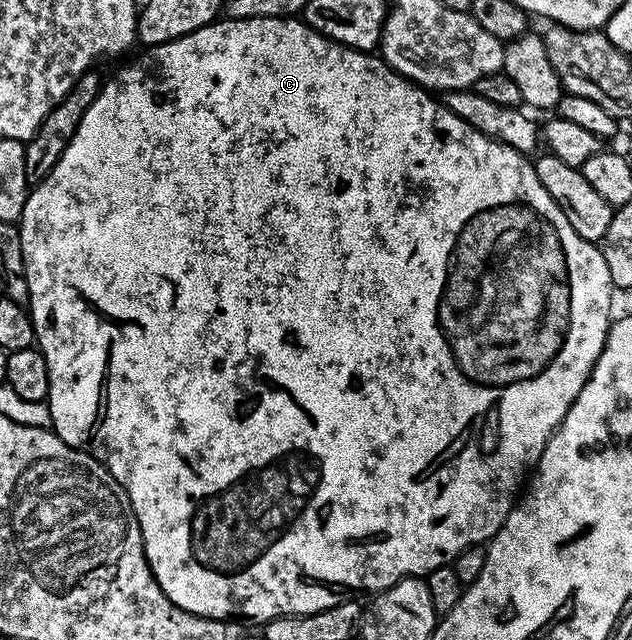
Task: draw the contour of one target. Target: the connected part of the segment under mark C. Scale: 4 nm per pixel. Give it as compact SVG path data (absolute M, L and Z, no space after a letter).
M292 16L292 17L289 17L289 18L227 18L227 19L226 19L226 20L216 20L216 21L214 21L214 22L210 22L210 23L209 23L209 25L208 25L208 26L202 26L202 27L201 27L201 28L197 28L197 32L189 32L189 33L188 33L188 34L186 34L186 35L185 35L185 36L181 36L181 37L180 37L180 38L178 38L178 39L177 39L177 40L173 40L173 41L172 41L172 42L166 42L166 43L165 43L165 44L161 44L161 45L160 45L160 46L153 46L153 47L150 47L150 49L148 49L148 50L147 50L147 51L146 51L146 52L143 52L143 53L147 53L147 54L143 54L143 55L141 55L141 56L140 56L140 58L139 58L139 59L137 59L137 60L136 60L136 62L131 62L131 63L129 63L129 64L128 64L128 66L127 66L127 67L125 67L125 68L124 68L124 70L119 70L119 71L117 71L117 72L116 72L116 74L115 74L115 75L113 75L113 76L112 76L112 78L111 78L111 82L107 82L107 81L104 81L104 82L103 82L103 83L102 83L102 85L100 85L100 88L99 88L99 95L98 95L98 96L97 96L97 97L95 97L95 99L94 99L94 100L93 100L93 104L89 104L89 112L85 112L85 116L81 116L81 124L77 124L77 132L76 132L76 133L75 133L75 135L74 135L74 136L73 136L73 140L69 140L69 148L65 148L65 152L64 152L64 153L63 153L63 155L62 155L62 156L61 156L61 160L57 160L57 164L56 164L56 165L55 165L55 167L54 167L54 168L53 168L53 172L49 172L49 176L45 176L45 180L44 180L44 181L43 181L43 182L36 182L36 183L34 183L34 185L32 185L32 186L31 186L31 187L30 187L30 190L29 190L29 193L28 193L28 195L27 195L27 199L26 199L26 200L25 200L25 208L24 208L24 209L23 209L23 214L22 214L22 216L21 216L21 217L19 217L19 221L18 221L18 223L17 223L17 225L18 225L18 228L19 228L19 235L20 235L20 236L21 236L21 252L22 252L22 253L23 253L23 259L24 259L24 260L25 260L25 268L24 268L24 269L23 269L23 272L24 272L24 274L26 274L26 275L27 275L27 283L28 283L28 284L29 284L29 296L28 296L28 297L27 297L27 302L28 302L28 303L29 303L29 313L30 313L30 315L31 315L31 323L32 323L32 324L33 324L33 328L34 328L34 329L35 329L35 341L36 341L36 343L37 343L37 348L38 348L38 349L39 349L39 351L40 351L40 352L41 352L41 353L42 353L42 354L43 354L43 355L44 355L44 356L45 356L45 364L46 364L46 365L47 365L47 367L48 367L48 368L49 368L49 392L48 392L48 393L47 393L47 397L46 397L46 399L45 399L45 401L46 401L46 404L47 404L47 406L48 406L48 408L50 408L50 410L51 410L51 426L52 426L52 427L53 427L53 429L54 429L54 431L55 431L55 433L56 433L56 434L58 434L58 436L59 436L59 438L60 438L60 440L62 440L62 441L63 441L63 442L64 442L64 443L65 443L65 444L69 444L69 445L70 445L70 446L72 446L72 447L73 447L73 448L77 448L77 449L78 449L78 450L84 450L84 451L85 451L85 453L86 453L86 454L91 454L91 455L92 455L92 456L93 456L93 457L95 457L95 458L96 458L96 459L97 459L97 461L99 461L99 462L100 462L100 463L101 463L101 465L103 465L103 466L104 466L104 467L105 467L105 468L106 468L106 470L107 470L107 471L109 471L109 473L111 473L111 474L112 474L112 475L113 475L113 476L114 476L114 478L116 478L116 479L117 479L117 481L119 481L119 482L120 482L120 484L122 484L122 486L123 486L123 487L124 487L124 488L125 488L125 492L126 492L126 493L127 493L127 495L128 495L128 496L129 496L129 500L130 500L130 501L131 501L131 507L132 507L132 508L133 508L133 512L134 512L134 513L135 513L135 515L136 515L136 516L137 516L137 520L138 520L138 521L139 521L139 527L140 527L140 528L141 528L141 532L142 532L142 533L143 533L143 551L144 551L144 552L145 552L145 556L146 556L146 557L147 557L147 563L148 563L148 564L149 564L149 568L150 568L150 569L151 569L151 571L152 571L152 572L153 572L153 576L154 576L154 577L155 577L155 579L156 579L156 580L157 580L157 584L158 584L158 585L159 585L159 587L160 587L160 588L161 588L161 592L165 592L165 596L169 596L169 600L173 600L173 604L177 604L177 605L178 605L178 606L179 606L179 607L180 607L180 608L181 608L181 609L183 609L183 610L188 610L188 611L189 611L189 612L190 612L190 613L191 613L191 614L199 614L199 615L201 615L201 617L203 617L203 618L218 618L218 619L220 619L220 620L232 620L232 619L231 619L231 618L252 618L252 620L253 620L253 621L255 621L255 622L256 622L256 624L262 624L262 623L265 623L265 622L268 622L268 621L269 621L269 620L273 620L273 619L274 619L274 618L280 618L280 617L281 617L281 616L282 616L282 615L283 615L283 614L316 614L316 613L317 613L317 612L321 612L321 611L322 611L322 610L328 610L328 609L329 609L329 608L333 608L333 607L334 607L334 606L336 606L336 605L337 605L337 604L341 604L341 603L342 603L342 602L346 602L346 601L348 601L348 599L350 599L350 598L351 598L351 597L352 597L352 595L354 595L354 594L351 594L351 593L353 593L353 592L354 592L354 590L371 590L371 591L370 591L370 592L378 592L378 591L381 591L381 590L388 590L388 589L389 589L389 587L391 587L391 586L392 586L392 585L393 585L393 584L397 584L397 583L398 583L398 582L399 582L399 579L401 579L401 578L413 578L413 577L416 577L416 576L426 576L426 575L427 575L427 574L428 574L428 573L429 573L429 572L430 572L430 570L432 570L432 569L433 569L433 568L437 568L437 567L438 567L438 566L446 566L446 565L448 565L448 564L451 564L451 563L454 563L454 560L455 560L455 558L456 558L456 556L458 556L458 554L460 554L460 553L461 553L461 552L462 552L462 550L463 550L463 549L464 549L464 548L465 548L465 547L466 547L466 546L478 546L478 545L480 545L480 544L483 544L483 543L486 543L486 542L487 542L487 541L488 541L488 540L490 540L490 539L492 539L492 538L494 538L494 537L495 537L495 534L496 534L496 533L497 533L497 531L499 531L499 529L501 529L501 527L502 527L502 526L503 526L503 522L504 522L504 520L506 520L506 518L507 518L507 517L508 517L508 516L509 516L509 512L510 512L510 511L511 511L511 508L512 508L512 506L514 506L514 505L515 505L515 503L516 503L516 501L517 501L517 495L518 495L518 494L519 494L519 493L520 493L520 490L521 490L521 487L522 487L522 486L523 486L523 485L524 485L524 482L525 482L525 475L526 475L526 474L527 474L527 473L528 473L528 470L529 470L529 468L531 468L531 467L534 467L534 465L535 465L535 463L536 463L536 462L538 462L538 461L539 461L539 457L540 457L540 456L541 456L541 452L542 452L542 451L543 451L543 449L544 449L544 448L545 448L545 444L546 444L546 443L547 443L547 442L548 442L548 440L550 440L550 439L551 439L551 435L552 435L552 434L554 434L554 433L555 433L555 430L556 430L556 428L557 428L557 427L559 427L559 425L560 425L560 424L561 424L561 420L562 420L562 419L563 419L563 417L564 417L564 416L565 416L565 415L567 415L567 413L568 413L568 412L569 412L569 408L570 408L570 407L571 407L571 405L572 405L572 404L573 404L573 400L577 400L577 396L578 396L578 395L579 395L579 393L580 393L580 392L581 392L581 388L582 388L582 387L583 387L583 386L584 386L584 384L585 384L585 383L587 383L587 380L588 380L588 378L590 378L590 377L591 377L591 370L592 370L592 369L593 369L593 368L594 368L594 366L595 366L595 362L596 362L596 361L597 361L597 359L598 359L598 358L599 358L599 357L600 357L600 356L601 356L601 352L602 352L602 351L603 351L603 345L604 345L604 344L605 344L605 340L606 340L606 339L607 339L607 332L608 332L608 330L610 330L610 328L611 328L611 324L612 324L612 322L611 322L611 320L610 320L610 318L609 318L609 300L610 300L610 292L611 292L611 290L612 290L612 284L611 284L611 277L610 277L610 276L609 276L609 264L605 264L605 256L604 256L604 255L603 255L603 252L602 252L602 249L600 249L600 247L599 247L599 246L598 246L598 245L596 245L596 243L593 243L593 242L587 242L587 241L586 241L586 240L585 240L585 239L584 239L584 238L582 238L582 237L581 237L581 236L577 236L577 232L573 232L573 224L569 224L569 220L565 220L565 212L561 212L561 208L557 208L557 204L556 204L556 203L555 203L555 201L554 201L554 200L553 200L553 196L549 196L549 192L545 192L545 187L543 187L543 186L542 186L542 185L541 185L541 180L537 180L537 172L536 172L536 171L535 171L535 168L534 168L534 165L533 165L533 162L532 162L532 159L531 159L531 158L530 158L530 157L527 157L527 156L524 156L524 155L521 155L521 154L518 154L518 152L517 152L517 151L515 151L515 150L514 150L514 149L513 149L513 148L509 148L509 147L508 147L508 146L507 146L507 145L505 145L505 144L504 144L504 143L503 143L503 142L494 142L494 140L492 140L492 138L490 138L490 137L489 137L489 136L485 136L485 135L484 135L484 134L482 134L482 133L481 133L481 132L477 132L477 128L473 128L473 127L472 127L472 126L471 126L471 125L470 125L470 124L468 124L468 123L467 123L467 122L466 122L466 121L465 121L465 120L461 120L461 116L453 116L453 112L449 112L449 111L448 111L448 110L447 110L447 107L446 107L446 106L444 106L444 105L443 105L443 103L442 103L442 101L440 101L440 99L439 99L439 98L438 98L438 97L435 97L435 96L432 96L432 95L431 95L431 94L430 94L430 93L428 93L428 91L426 91L426 90L424 90L424 89L423 89L423 87L421 87L421 86L416 86L416 85L415 85L415 83L413 83L413 82L410 82L410 80L409 80L409 79L407 79L407 78L403 78L403 77L401 77L401 75L399 75L399 73L397 73L397 71L396 71L396 70L393 70L393 69L391 69L391 67L390 67L390 66L388 66L388 65L387 65L387 63L386 63L386 62L384 62L384 61L383 61L383 59L382 59L382 57L379 57L379 56L376 56L376 55L375 55L375 54L374 54L374 53L371 53L371 52L368 52L368 51L366 51L366 50L354 50L354 49L353 49L353 48L349 48L349 47L348 47L348 46L346 46L346 45L345 45L345 44L341 44L341 43L340 43L340 42L334 42L334 41L333 41L333 40L329 40L329 39L328 39L328 38L326 38L326 37L325 37L325 36L321 36L321 35L320 35L320 34L319 34L319 33L317 33L317 32L316 32L316 31L315 31L315 30L314 30L314 29L313 29L313 28L309 28L309 27L308 27L308 26L307 26L307 25L305 25L305 24L304 24L304 22L302 22L302 20L300 20L300 19L299 19L299 18L298 18L298 17L295 17L295 16Z

